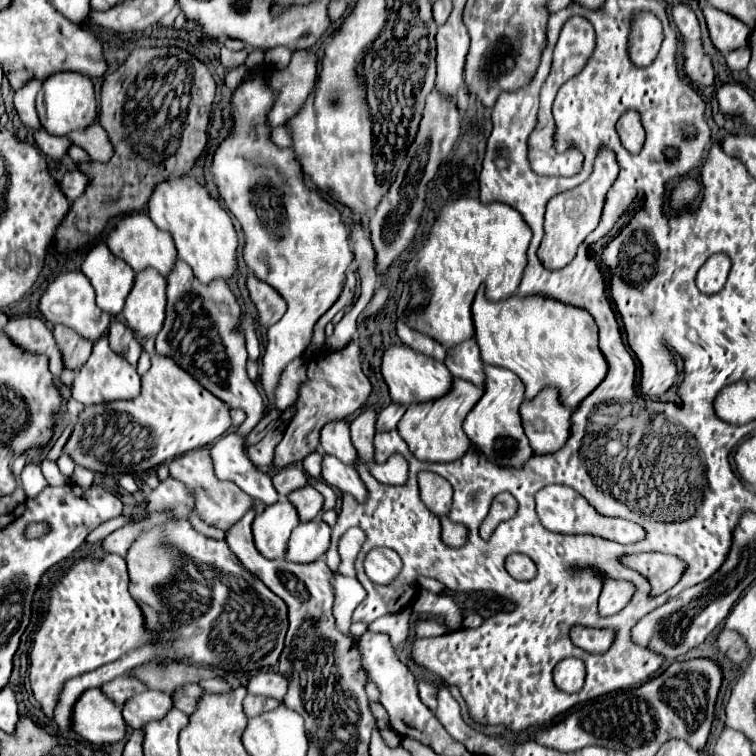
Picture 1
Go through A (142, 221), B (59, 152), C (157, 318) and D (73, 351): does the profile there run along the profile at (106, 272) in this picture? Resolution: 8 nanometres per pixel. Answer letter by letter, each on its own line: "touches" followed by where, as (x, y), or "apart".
A: touches (118, 257)
B: apart
C: touches (127, 294)
D: apart

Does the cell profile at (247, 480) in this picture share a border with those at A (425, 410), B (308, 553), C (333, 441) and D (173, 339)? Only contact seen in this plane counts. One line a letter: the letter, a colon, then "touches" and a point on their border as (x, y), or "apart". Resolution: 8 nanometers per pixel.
A: apart
B: apart
C: apart
D: touches (239, 436)

